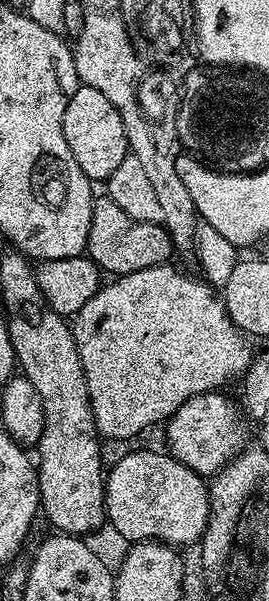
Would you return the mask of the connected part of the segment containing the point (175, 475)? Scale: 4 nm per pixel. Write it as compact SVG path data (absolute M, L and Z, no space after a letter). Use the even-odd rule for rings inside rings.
M134 450L105 475L106 517L126 544L165 542L183 548L201 543L210 519L210 488L207 479L176 461L169 452Z

